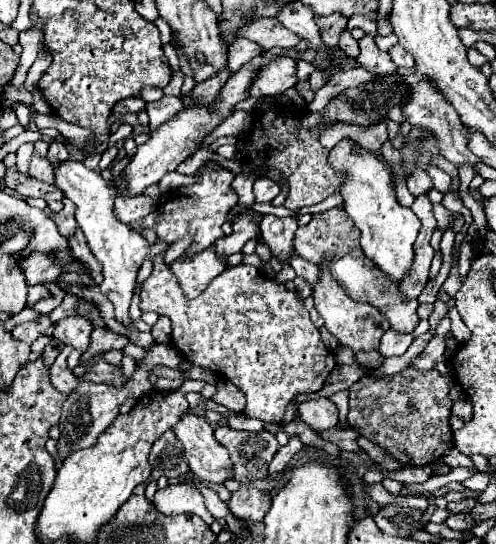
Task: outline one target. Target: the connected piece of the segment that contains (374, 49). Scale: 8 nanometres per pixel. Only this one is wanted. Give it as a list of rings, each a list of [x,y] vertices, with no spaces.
[[[366,34],[362,40],[358,40],[358,44],[360,44],[360,56],[356,60],[368,72],[384,76],[384,74],[394,74],[398,70],[398,66],[390,60],[388,52],[378,50],[378,46],[374,44],[374,38],[370,34]]]

